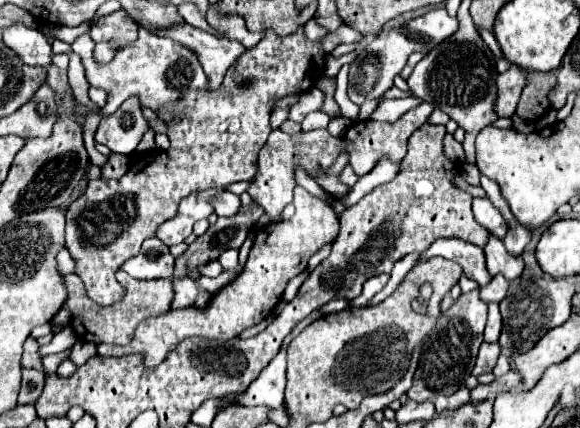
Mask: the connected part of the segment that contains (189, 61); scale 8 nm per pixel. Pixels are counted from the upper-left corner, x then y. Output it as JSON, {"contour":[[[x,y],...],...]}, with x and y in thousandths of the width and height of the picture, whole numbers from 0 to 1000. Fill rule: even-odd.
{"contour":[[[159,44],[153,51],[153,68],[150,75],[143,75],[126,103],[126,121],[136,126],[143,136],[143,150],[150,159],[150,187],[157,201],[167,201],[167,206],[178,206],[184,215],[184,243],[164,266],[153,266],[147,290],[143,290],[143,320],[147,346],[153,362],[157,383],[176,390],[186,364],[172,360],[164,348],[162,315],[174,285],[174,276],[195,266],[222,224],[240,224],[243,229],[243,248],[257,248],[264,262],[274,257],[284,238],[295,238],[302,229],[309,229],[312,220],[319,220],[322,210],[340,210],[340,206],[353,206],[357,196],[357,182],[353,182],[353,168],[350,168],[350,154],[340,136],[340,126],[333,117],[326,117],[322,107],[312,107],[291,89],[274,89],[253,70],[240,70],[240,89],[236,98],[216,107],[212,117],[202,121],[202,131],[181,150],[181,154],[171,154],[157,131],[164,100],[157,91],[155,68],[162,58],[166,44]]]}

